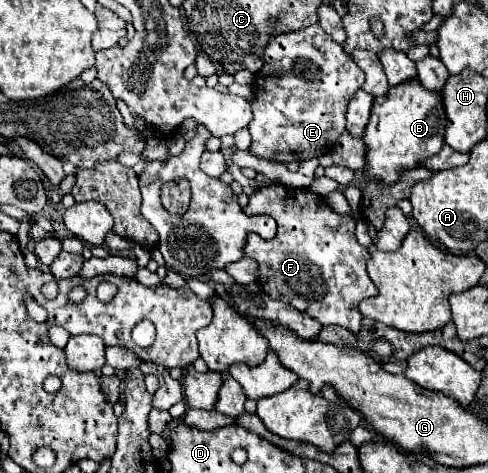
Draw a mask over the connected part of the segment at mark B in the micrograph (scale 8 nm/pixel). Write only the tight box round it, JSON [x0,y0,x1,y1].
[362,79,446,187]

